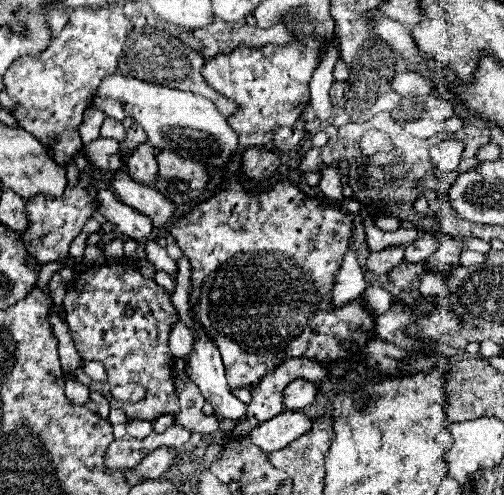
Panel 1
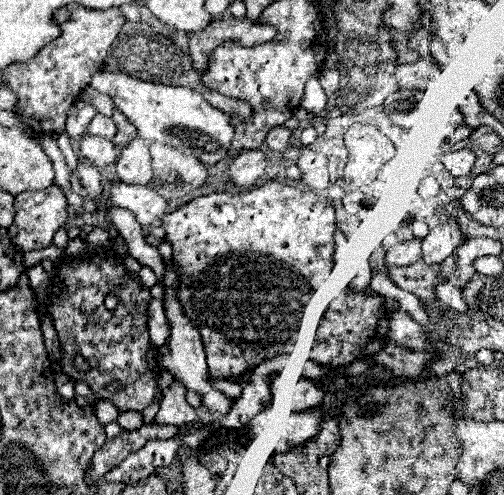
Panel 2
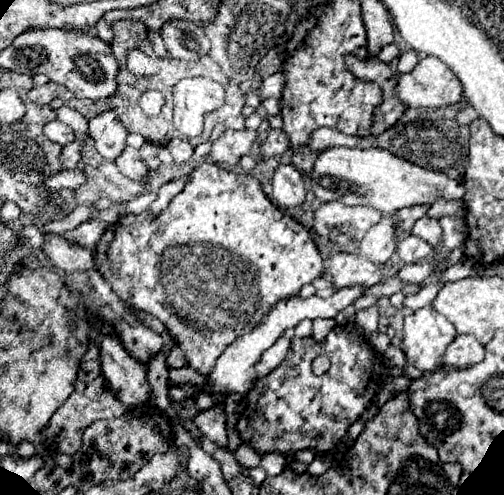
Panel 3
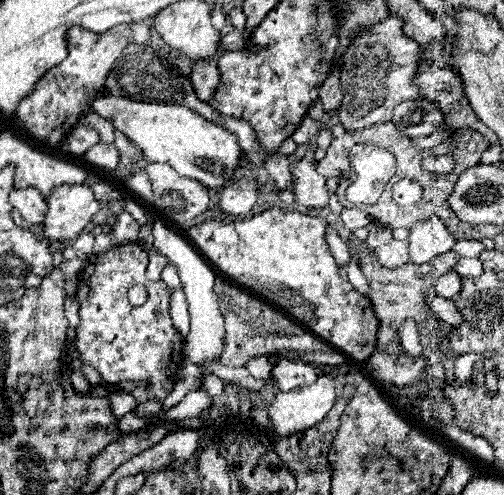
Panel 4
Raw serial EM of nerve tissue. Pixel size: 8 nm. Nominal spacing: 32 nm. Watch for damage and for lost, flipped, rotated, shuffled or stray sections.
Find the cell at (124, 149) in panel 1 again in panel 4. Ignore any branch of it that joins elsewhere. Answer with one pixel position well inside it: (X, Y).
(128, 154)

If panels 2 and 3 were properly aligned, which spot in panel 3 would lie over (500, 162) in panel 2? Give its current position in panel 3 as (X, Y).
(105, 40)

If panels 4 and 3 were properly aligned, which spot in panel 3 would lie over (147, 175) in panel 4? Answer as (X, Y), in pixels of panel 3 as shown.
(378, 225)

